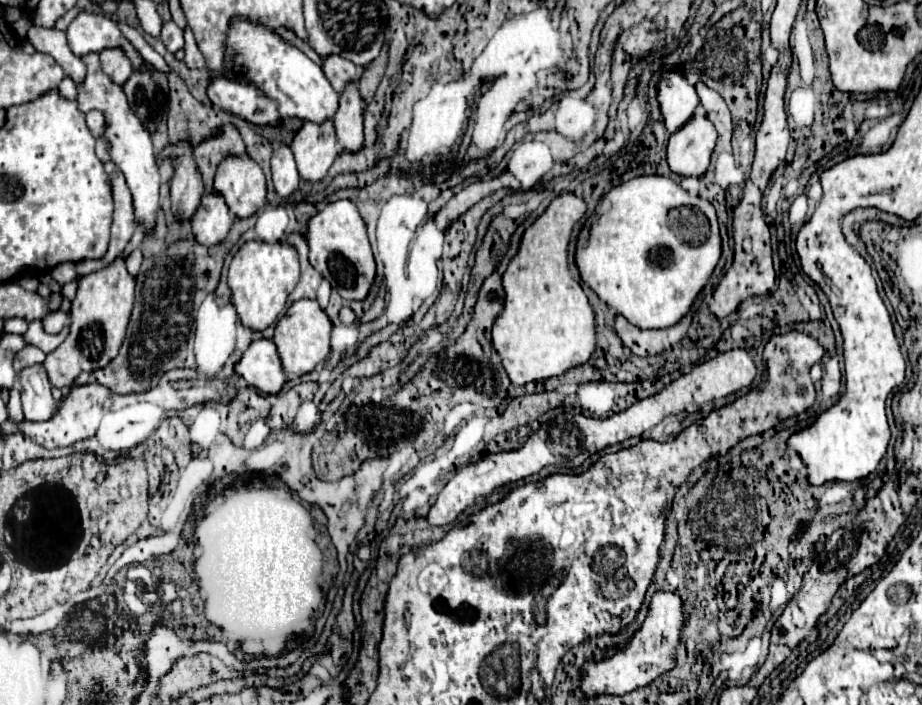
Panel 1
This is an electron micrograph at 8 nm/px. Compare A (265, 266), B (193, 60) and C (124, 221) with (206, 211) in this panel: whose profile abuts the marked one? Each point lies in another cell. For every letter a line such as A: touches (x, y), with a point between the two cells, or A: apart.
A: apart
B: apart
C: apart

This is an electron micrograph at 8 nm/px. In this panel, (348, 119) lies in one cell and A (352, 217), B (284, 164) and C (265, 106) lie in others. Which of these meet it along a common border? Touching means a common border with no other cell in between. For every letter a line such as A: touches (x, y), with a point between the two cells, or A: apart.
A: apart
B: apart
C: apart

